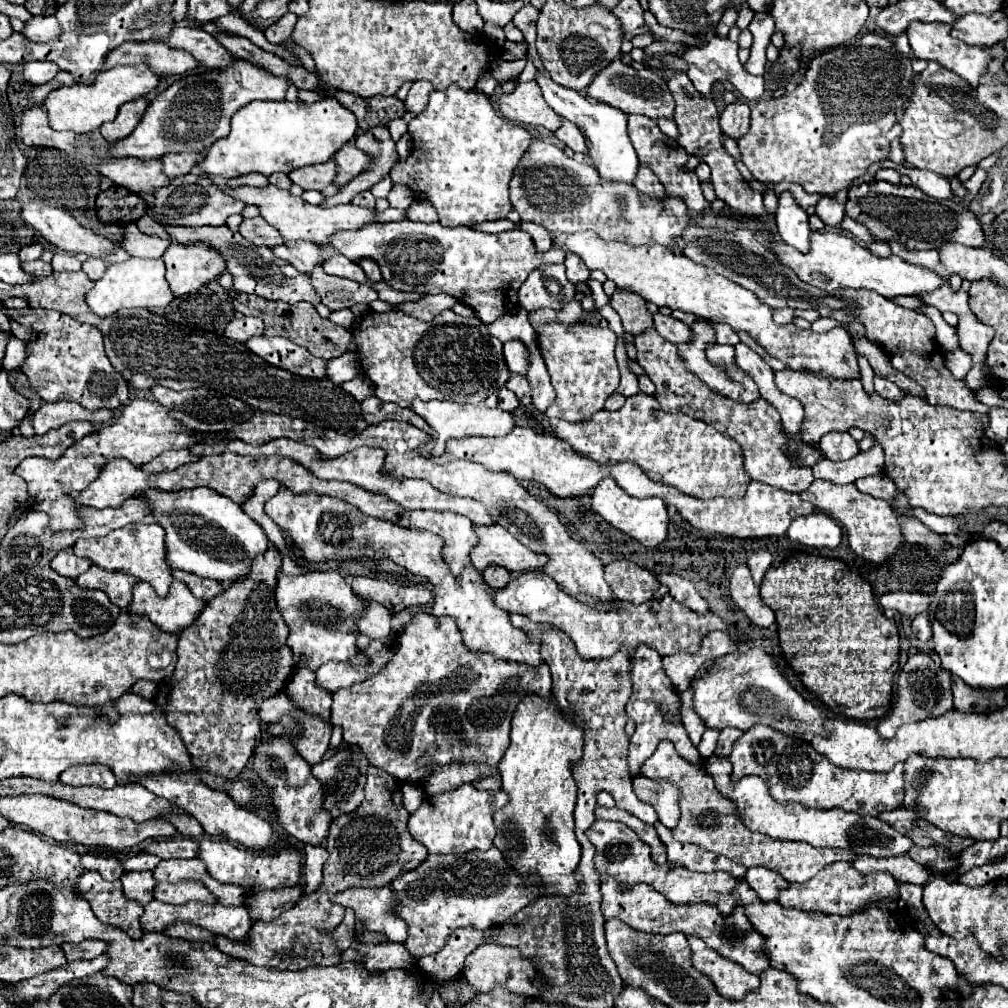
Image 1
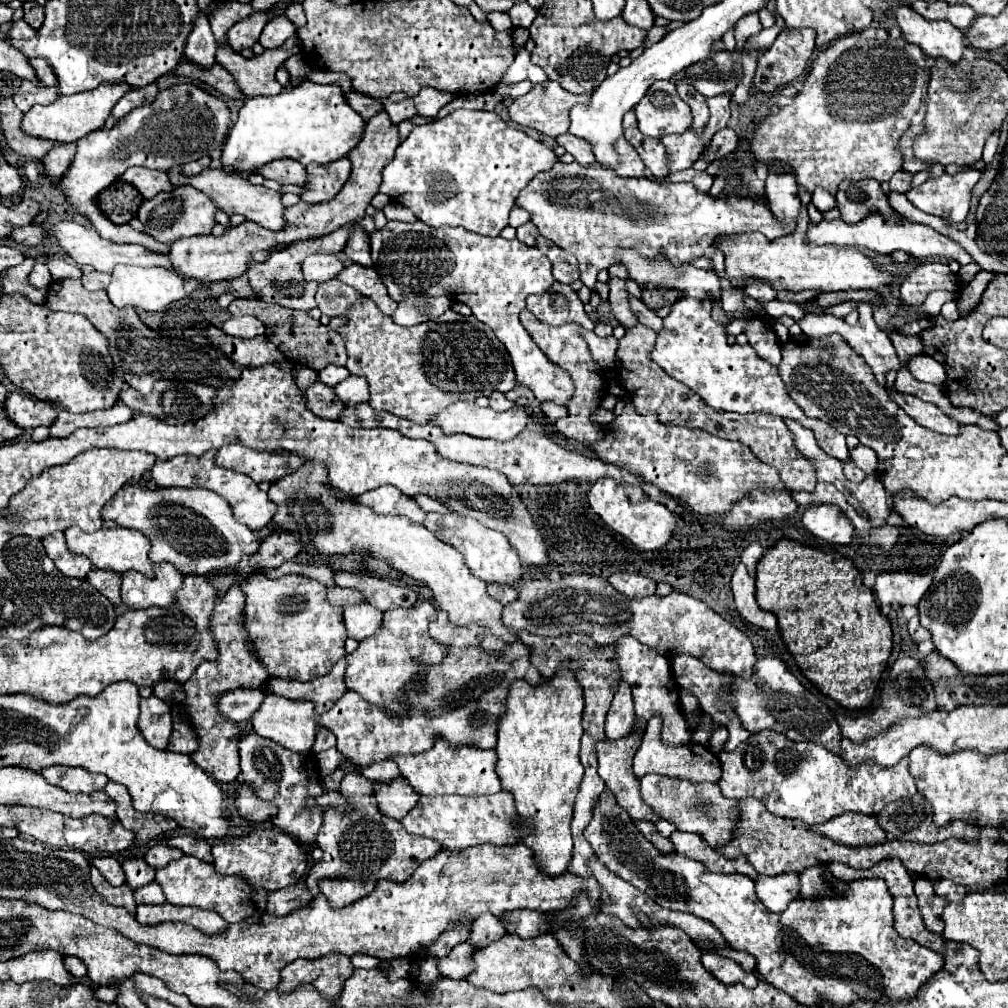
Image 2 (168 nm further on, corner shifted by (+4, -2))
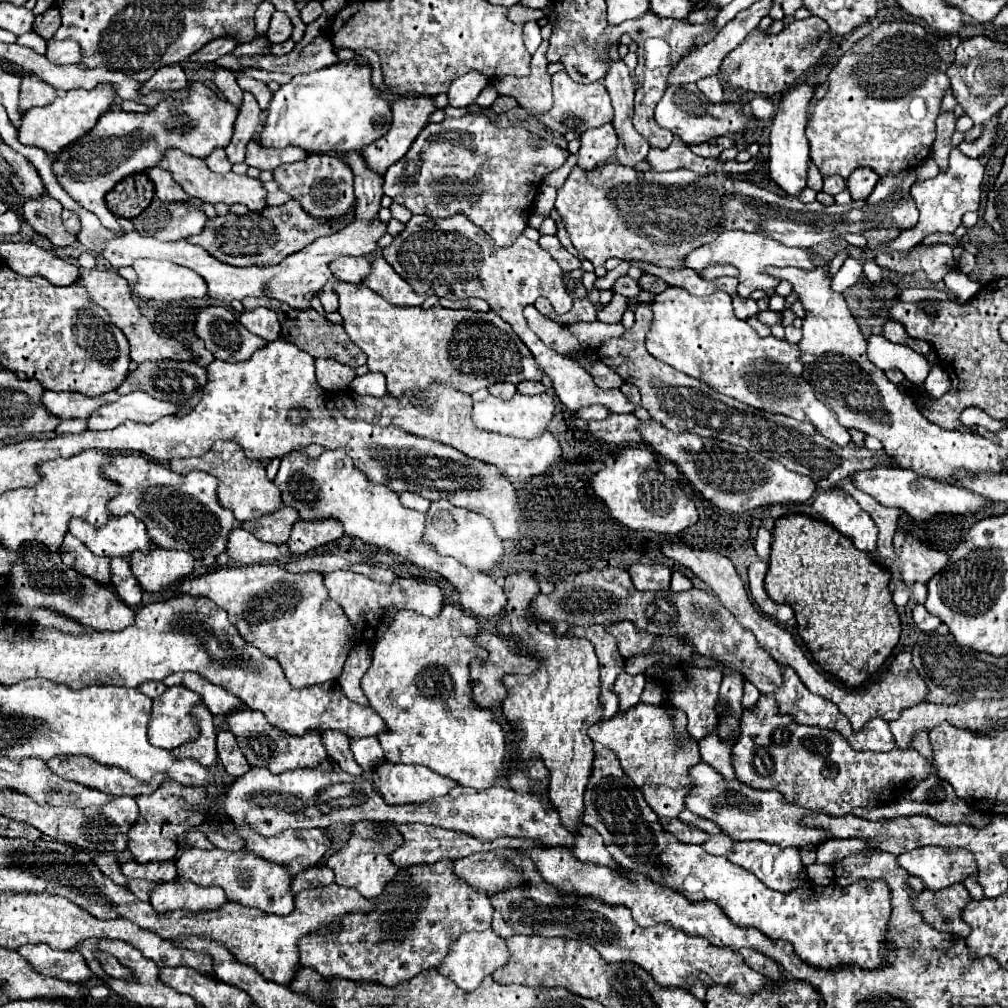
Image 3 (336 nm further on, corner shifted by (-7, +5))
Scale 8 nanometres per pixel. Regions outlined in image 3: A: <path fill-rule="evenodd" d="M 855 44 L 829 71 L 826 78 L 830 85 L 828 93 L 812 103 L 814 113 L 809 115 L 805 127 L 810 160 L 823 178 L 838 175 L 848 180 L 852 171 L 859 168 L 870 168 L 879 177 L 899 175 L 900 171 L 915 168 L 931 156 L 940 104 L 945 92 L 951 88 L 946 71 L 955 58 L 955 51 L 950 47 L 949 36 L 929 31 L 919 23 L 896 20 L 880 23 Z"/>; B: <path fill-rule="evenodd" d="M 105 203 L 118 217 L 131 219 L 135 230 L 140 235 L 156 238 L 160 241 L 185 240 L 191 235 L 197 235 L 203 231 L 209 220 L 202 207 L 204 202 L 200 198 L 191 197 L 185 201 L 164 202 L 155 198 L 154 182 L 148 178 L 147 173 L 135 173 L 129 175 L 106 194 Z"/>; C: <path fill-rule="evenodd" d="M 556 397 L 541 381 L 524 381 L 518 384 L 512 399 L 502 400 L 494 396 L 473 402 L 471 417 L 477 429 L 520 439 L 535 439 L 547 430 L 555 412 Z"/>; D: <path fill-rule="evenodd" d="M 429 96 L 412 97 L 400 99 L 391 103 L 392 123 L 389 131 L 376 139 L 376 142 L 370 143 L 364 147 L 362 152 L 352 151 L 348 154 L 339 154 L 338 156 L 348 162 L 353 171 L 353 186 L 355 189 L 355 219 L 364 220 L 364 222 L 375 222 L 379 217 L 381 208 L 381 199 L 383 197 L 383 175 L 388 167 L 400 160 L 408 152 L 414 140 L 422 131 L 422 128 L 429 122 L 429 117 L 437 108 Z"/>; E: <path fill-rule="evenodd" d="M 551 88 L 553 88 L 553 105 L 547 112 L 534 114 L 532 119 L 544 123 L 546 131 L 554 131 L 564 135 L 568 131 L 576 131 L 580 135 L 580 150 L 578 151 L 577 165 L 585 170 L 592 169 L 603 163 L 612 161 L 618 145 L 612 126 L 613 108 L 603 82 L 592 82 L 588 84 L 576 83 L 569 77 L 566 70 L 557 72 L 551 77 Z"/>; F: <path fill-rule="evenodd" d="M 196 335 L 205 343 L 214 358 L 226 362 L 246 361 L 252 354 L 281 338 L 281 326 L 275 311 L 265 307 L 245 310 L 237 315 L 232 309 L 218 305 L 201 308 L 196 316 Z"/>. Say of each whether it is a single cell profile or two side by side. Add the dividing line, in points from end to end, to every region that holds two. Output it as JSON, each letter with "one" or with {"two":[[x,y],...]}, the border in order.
{"A":"one","B":{"two":[[154,197],[141,212],[132,218]]},"C":{"two":[[547,391],[533,395],[517,393]]},"D":{"two":[[361,152],[360,156],[364,164],[382,176]]},"E":{"two":[[610,122],[586,129],[580,134]]},"F":{"two":[[237,315],[239,322],[243,326],[269,341]]}}

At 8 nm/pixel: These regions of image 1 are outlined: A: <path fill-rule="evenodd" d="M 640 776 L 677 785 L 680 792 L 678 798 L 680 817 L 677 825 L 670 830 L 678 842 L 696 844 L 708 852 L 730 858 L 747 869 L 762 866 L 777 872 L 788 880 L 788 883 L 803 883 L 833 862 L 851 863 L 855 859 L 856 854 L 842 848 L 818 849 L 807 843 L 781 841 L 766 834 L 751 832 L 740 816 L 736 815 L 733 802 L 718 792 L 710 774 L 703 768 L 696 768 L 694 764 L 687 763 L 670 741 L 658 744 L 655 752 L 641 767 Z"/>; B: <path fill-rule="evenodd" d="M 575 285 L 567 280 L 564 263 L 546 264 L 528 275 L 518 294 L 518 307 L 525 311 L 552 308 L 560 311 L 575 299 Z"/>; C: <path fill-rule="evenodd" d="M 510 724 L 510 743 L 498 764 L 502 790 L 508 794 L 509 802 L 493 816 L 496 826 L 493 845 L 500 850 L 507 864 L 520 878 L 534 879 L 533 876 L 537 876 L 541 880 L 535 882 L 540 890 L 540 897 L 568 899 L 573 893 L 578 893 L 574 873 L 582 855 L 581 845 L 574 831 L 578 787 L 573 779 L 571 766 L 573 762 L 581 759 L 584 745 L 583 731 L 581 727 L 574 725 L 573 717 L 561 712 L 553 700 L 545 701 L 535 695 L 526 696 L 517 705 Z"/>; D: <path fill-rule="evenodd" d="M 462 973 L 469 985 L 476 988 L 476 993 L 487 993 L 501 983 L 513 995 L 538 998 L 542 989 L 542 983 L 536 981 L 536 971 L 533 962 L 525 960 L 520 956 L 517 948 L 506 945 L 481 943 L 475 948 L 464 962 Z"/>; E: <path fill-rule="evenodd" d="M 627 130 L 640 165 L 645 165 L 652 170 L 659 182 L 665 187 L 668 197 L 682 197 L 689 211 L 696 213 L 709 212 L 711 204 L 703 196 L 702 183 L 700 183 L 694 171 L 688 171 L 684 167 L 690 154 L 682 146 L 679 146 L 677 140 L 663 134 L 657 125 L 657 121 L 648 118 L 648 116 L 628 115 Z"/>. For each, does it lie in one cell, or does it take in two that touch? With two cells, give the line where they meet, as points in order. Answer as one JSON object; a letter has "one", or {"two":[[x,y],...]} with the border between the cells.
{"A":"one","B":"one","C":"one","D":"one","E":"one"}

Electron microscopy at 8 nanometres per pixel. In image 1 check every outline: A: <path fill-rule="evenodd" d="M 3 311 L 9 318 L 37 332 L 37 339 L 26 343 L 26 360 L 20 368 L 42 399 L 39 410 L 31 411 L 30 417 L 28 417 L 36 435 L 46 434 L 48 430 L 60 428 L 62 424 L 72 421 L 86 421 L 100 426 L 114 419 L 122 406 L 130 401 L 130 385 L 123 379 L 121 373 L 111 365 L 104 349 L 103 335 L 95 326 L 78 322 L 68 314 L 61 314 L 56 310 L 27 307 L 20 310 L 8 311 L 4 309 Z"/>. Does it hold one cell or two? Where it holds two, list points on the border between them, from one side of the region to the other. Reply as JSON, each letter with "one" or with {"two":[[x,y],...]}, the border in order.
{"A":{"two":[[42,401],[70,400],[80,403],[88,409],[106,408],[111,409],[115,413]]}}

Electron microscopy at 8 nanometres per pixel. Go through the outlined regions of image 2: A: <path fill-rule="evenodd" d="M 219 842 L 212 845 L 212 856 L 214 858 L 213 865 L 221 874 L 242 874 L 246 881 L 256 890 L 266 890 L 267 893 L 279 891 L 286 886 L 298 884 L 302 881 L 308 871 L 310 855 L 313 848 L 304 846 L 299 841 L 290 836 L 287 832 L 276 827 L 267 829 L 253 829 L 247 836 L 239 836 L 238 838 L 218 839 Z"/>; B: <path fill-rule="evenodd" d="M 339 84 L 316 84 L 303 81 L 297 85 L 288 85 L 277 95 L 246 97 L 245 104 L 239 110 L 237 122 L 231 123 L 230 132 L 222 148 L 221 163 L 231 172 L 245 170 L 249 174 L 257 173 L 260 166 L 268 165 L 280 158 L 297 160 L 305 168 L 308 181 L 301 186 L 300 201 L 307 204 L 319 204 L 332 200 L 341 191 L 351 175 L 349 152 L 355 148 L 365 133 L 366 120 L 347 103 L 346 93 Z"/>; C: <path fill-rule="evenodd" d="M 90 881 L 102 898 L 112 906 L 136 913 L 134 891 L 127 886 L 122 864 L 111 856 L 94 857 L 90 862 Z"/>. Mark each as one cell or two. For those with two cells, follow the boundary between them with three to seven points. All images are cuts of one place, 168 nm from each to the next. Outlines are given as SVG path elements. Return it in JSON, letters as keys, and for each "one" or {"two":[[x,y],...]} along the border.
{"A":"one","B":{"two":[[347,157],[343,156],[329,163],[312,163],[304,167]]},"C":{"two":[[90,865],[92,864],[111,885],[116,886],[125,883]]}}

